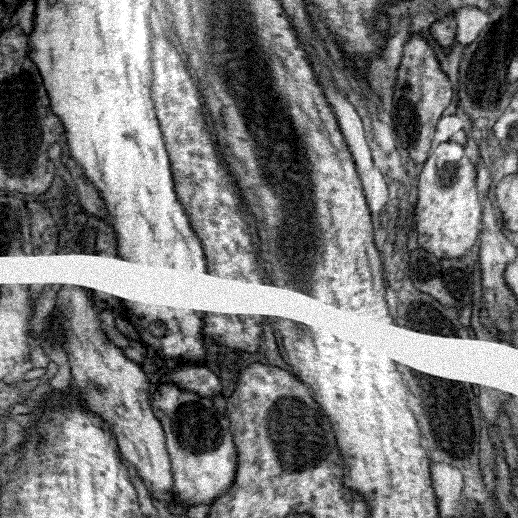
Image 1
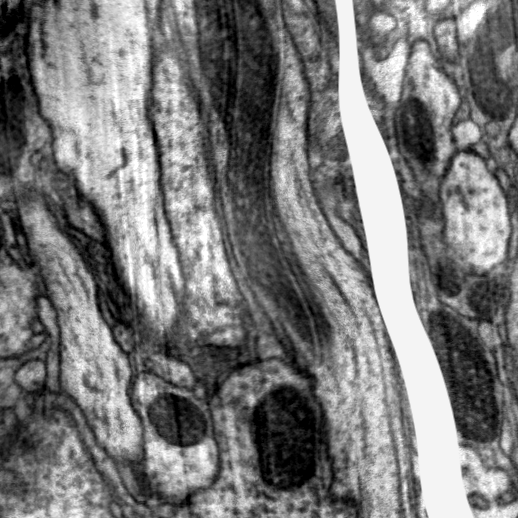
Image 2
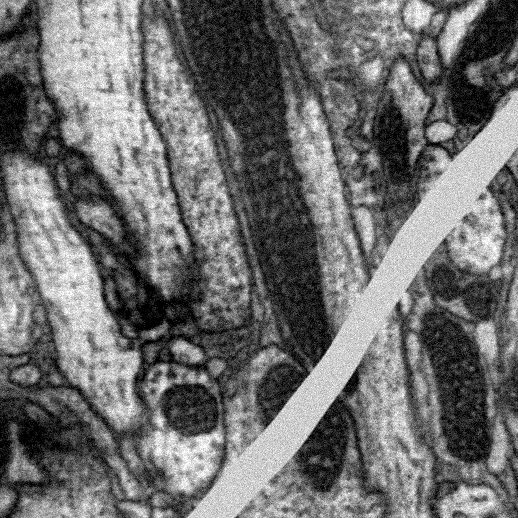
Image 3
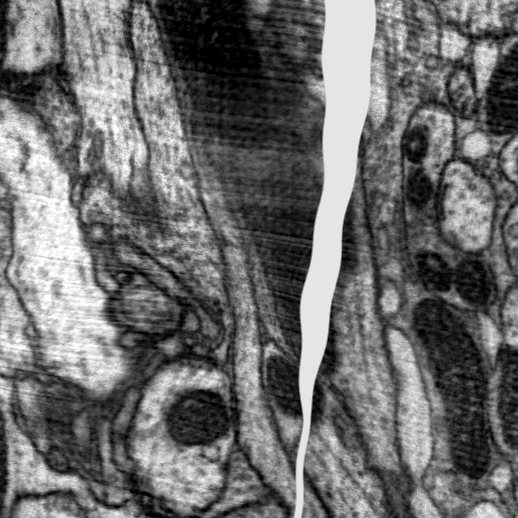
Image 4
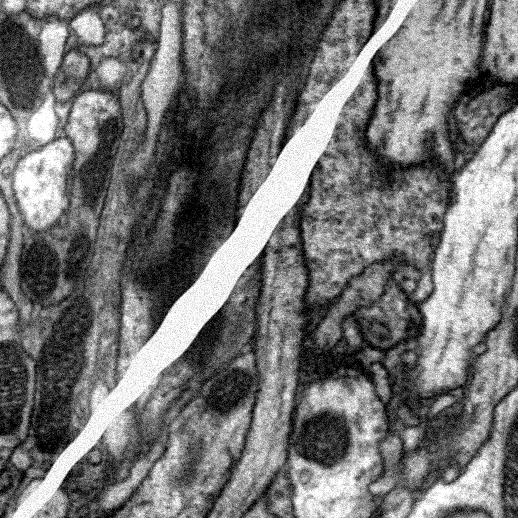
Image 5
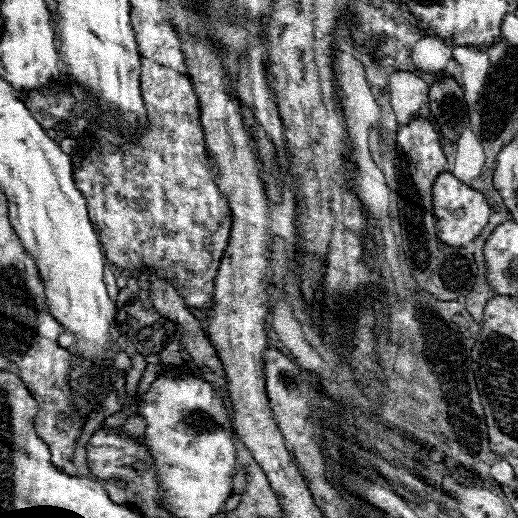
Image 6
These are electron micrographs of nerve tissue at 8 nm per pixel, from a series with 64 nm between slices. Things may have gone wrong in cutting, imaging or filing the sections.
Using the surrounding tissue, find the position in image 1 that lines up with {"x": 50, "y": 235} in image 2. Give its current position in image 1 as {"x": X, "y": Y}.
{"x": 67, "y": 229}

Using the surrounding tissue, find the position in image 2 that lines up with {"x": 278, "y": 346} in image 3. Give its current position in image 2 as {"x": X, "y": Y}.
{"x": 281, "y": 359}

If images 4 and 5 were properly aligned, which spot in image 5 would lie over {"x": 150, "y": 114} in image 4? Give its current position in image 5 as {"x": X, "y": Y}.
{"x": 353, "y": 110}

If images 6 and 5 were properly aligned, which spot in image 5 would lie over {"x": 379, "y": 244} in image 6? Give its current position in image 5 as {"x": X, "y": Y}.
{"x": 124, "y": 225}

